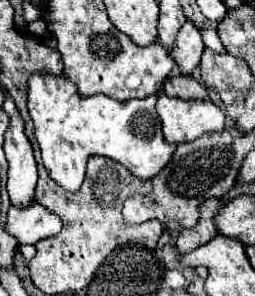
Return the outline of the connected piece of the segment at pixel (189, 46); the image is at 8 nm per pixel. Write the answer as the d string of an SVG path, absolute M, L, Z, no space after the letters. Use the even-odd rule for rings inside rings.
M188 20L180 28L174 44L168 48L168 54L180 68L182 76L190 76L194 72L194 68L200 64L202 52L204 52L204 42L202 42L200 30Z

